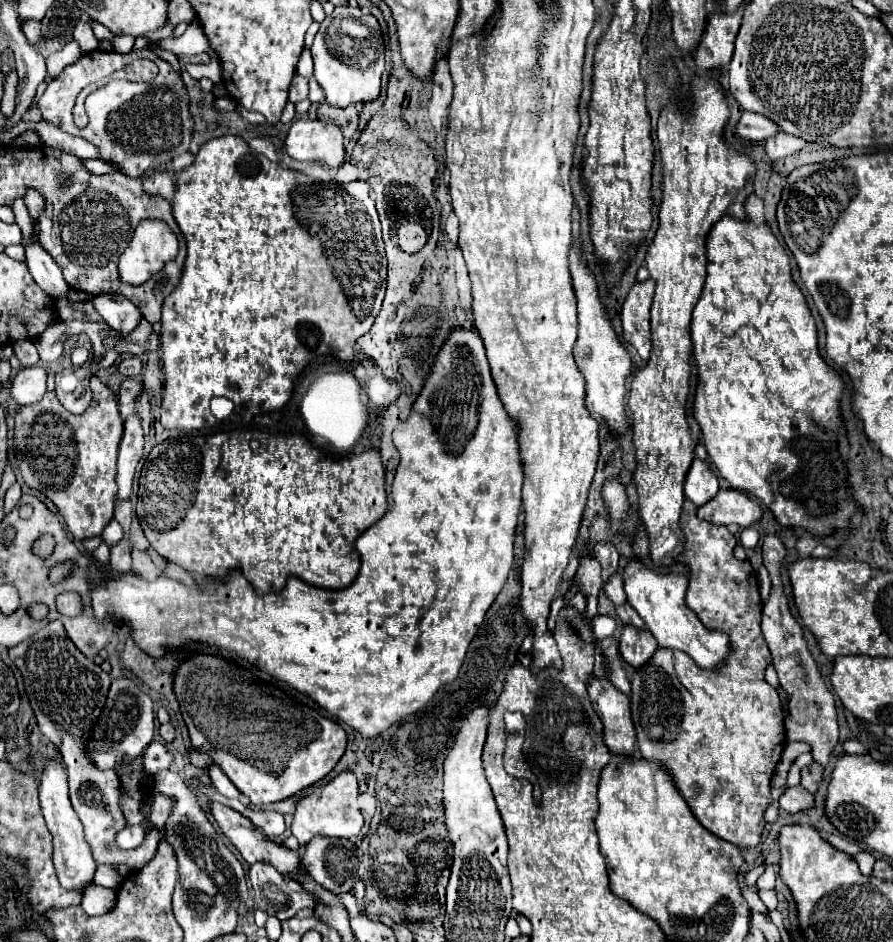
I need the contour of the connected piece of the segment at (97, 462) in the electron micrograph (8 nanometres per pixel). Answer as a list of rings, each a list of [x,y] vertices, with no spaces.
[[[98,377],[90,379],[92,387],[92,403],[82,415],[68,413],[60,403],[54,391],[48,391],[42,401],[20,407],[16,413],[14,425],[14,447],[18,457],[18,467],[22,479],[28,487],[42,491],[48,499],[54,501],[60,515],[64,517],[68,531],[76,541],[96,537],[102,533],[106,523],[112,519],[114,501],[116,501],[116,457],[118,457],[118,443],[122,439],[122,417],[118,413],[116,395],[110,387],[106,387]]]

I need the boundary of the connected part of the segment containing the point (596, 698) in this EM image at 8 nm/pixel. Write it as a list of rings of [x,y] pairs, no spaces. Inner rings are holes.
[[[596,677],[590,679],[587,691],[592,704],[596,704],[598,717],[602,719],[602,741],[610,753],[632,757],[636,751],[636,735],[628,695],[614,689],[608,681],[598,681]]]

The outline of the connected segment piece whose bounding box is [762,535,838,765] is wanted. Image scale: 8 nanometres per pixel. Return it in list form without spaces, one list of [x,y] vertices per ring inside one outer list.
[[[768,535],[762,543],[762,557],[764,565],[770,571],[772,577],[772,591],[768,601],[764,601],[762,609],[762,635],[768,643],[768,649],[772,653],[772,665],[778,673],[780,685],[788,695],[788,709],[790,715],[786,717],[786,741],[804,741],[812,747],[812,757],[820,765],[826,765],[830,759],[830,753],[834,745],[838,743],[838,723],[836,723],[836,707],[834,707],[834,695],[824,685],[824,679],[820,677],[820,671],[806,647],[802,627],[796,623],[788,609],[788,599],[782,593],[780,583],[780,567],[784,561],[786,549],[782,541],[774,535]]]

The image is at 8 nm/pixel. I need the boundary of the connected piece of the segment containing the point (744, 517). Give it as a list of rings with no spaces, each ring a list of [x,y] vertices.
[[[720,489],[712,501],[698,509],[698,517],[716,525],[736,523],[744,529],[762,517],[762,509],[758,501],[750,499],[742,491]]]

